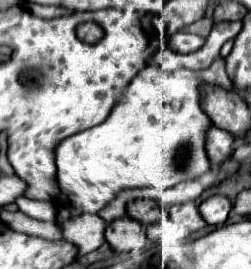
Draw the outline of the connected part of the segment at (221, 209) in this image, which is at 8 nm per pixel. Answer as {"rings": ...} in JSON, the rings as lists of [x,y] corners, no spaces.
{"rings":[[[214,195],[214,197],[208,197],[202,205],[200,205],[200,215],[204,217],[204,221],[208,225],[224,225],[228,215],[232,211],[232,201],[228,197],[222,197],[222,195]]]}

